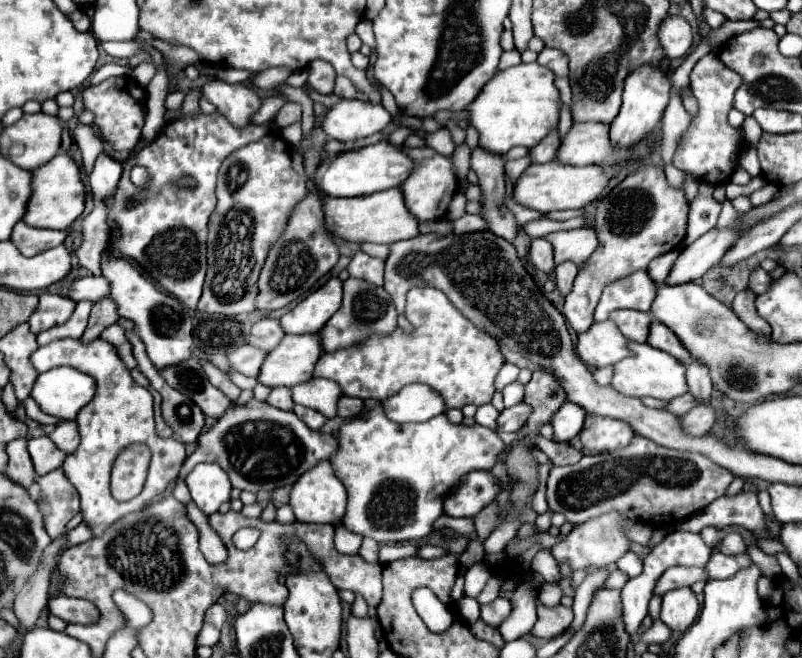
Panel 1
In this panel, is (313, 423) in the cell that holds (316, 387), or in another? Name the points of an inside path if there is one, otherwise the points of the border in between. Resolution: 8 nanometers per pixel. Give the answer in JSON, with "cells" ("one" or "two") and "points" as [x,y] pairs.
{"cells":"two","points":[[295,404],[303,405],[304,407],[309,407],[310,409],[318,410],[320,413],[322,413],[324,417],[326,417],[327,420]]}

